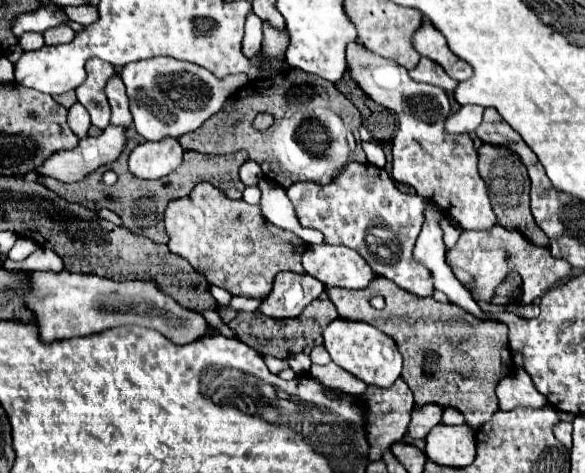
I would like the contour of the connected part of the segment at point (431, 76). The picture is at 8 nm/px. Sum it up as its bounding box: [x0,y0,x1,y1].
[409,58,459,92]

